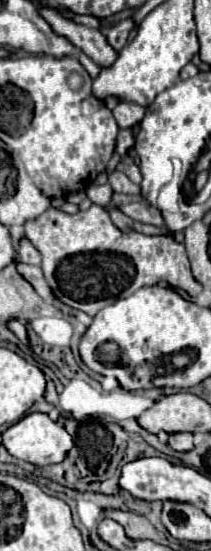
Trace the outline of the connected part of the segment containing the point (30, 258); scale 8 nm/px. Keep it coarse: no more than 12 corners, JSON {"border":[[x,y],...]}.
{"border":[[27,238],[17,246],[17,260],[41,264],[41,254]]}

